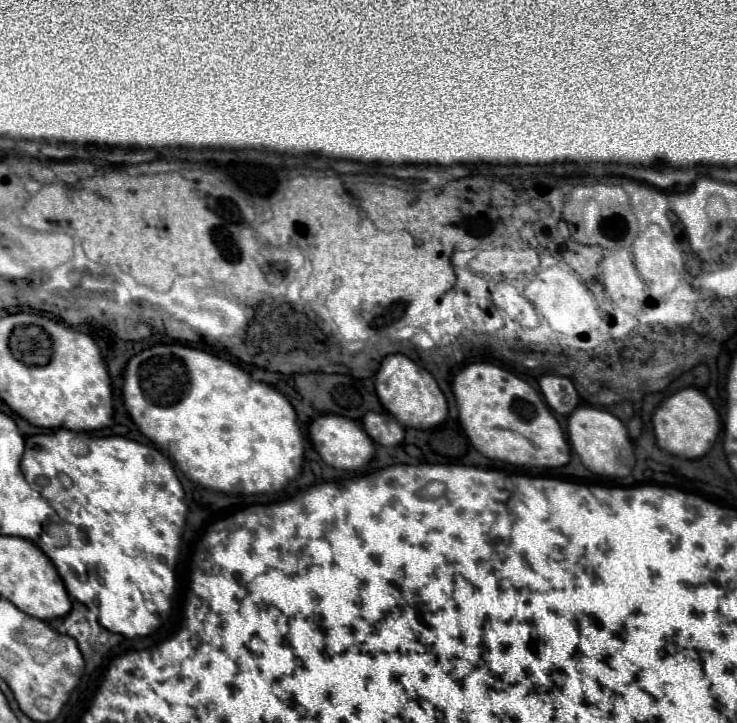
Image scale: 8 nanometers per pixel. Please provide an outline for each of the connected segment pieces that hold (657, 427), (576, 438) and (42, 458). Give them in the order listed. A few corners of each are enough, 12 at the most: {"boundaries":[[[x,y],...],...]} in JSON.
{"boundaries":[[[687,387],[653,413],[657,445],[703,457],[719,415],[703,391]],[[581,405],[567,433],[595,475],[627,477],[633,443],[609,411]],[[27,437],[37,545],[129,639],[171,611],[187,515],[169,457]]]}

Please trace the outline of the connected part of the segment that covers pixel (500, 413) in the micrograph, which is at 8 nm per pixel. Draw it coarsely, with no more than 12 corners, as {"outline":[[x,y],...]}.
{"outline":[[469,363],[459,423],[489,459],[563,467],[569,443],[514,372]]}

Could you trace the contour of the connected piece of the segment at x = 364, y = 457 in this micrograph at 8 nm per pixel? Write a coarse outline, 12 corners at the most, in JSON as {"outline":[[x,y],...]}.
{"outline":[[319,415],[309,435],[335,469],[359,469],[373,457],[373,441],[359,423]]}

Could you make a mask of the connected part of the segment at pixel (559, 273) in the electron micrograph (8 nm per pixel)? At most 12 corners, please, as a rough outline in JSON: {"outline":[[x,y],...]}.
{"outline":[[567,267],[539,271],[525,297],[563,335],[597,329],[601,311]]}

